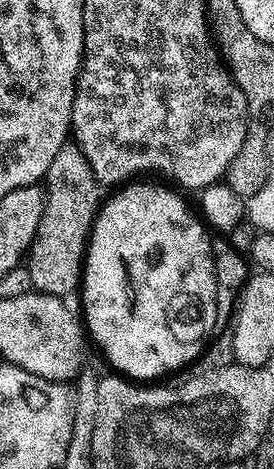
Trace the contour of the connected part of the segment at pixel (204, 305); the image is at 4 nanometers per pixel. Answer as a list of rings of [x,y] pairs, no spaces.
[[[131,181],[119,186],[114,195],[105,200],[98,215],[94,219],[94,227],[90,230],[90,244],[86,246],[86,261],[82,268],[82,311],[84,327],[89,338],[102,346],[106,359],[111,363],[115,372],[121,373],[131,381],[158,381],[171,373],[181,372],[189,368],[207,346],[208,340],[215,334],[214,322],[216,321],[216,273],[214,272],[214,253],[212,239],[206,236],[208,227],[197,214],[190,212],[190,207],[181,199],[177,190],[163,185],[158,181]]]

